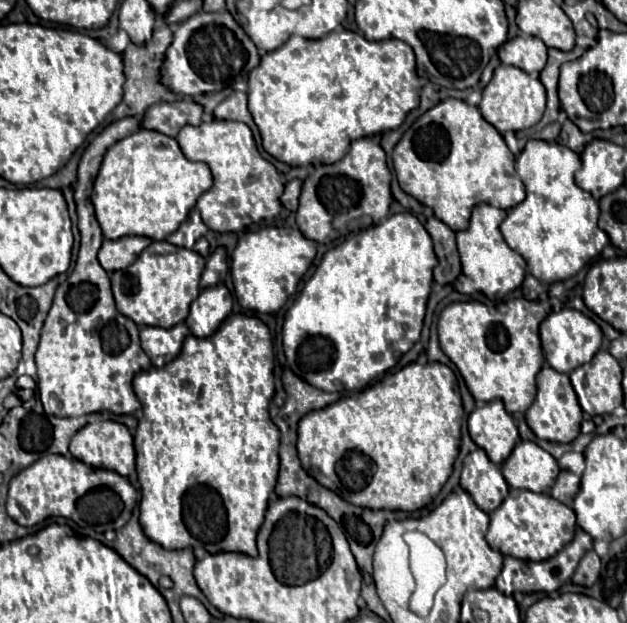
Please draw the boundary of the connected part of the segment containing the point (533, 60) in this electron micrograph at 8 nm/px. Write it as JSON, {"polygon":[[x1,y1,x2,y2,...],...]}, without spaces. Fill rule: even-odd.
{"polygon":[[519,35,501,47,499,57,505,65,515,65,529,75,537,75,547,63,547,45,537,37]]}

